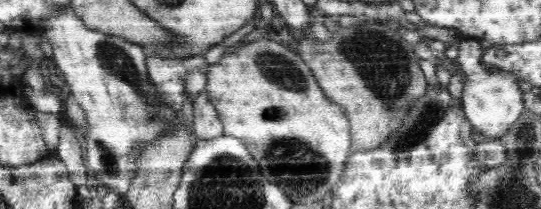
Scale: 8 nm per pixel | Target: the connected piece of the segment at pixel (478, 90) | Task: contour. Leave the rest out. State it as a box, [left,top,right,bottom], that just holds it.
[457,38,524,139]

